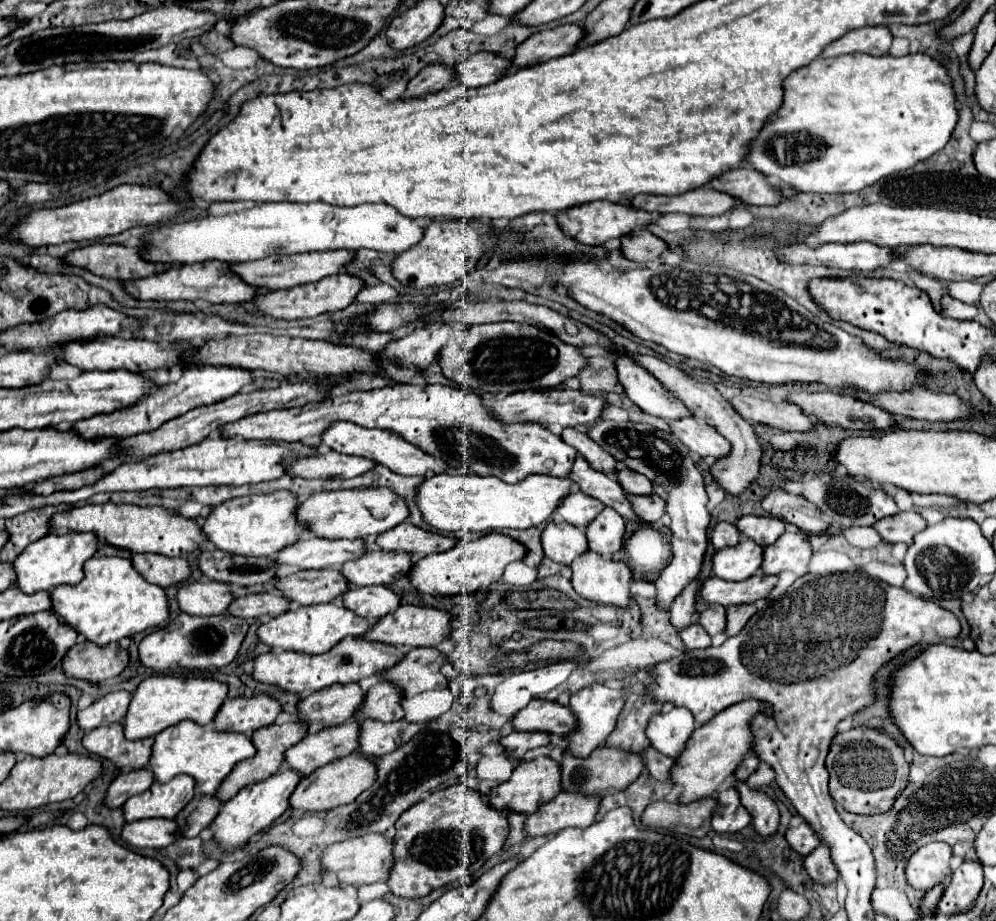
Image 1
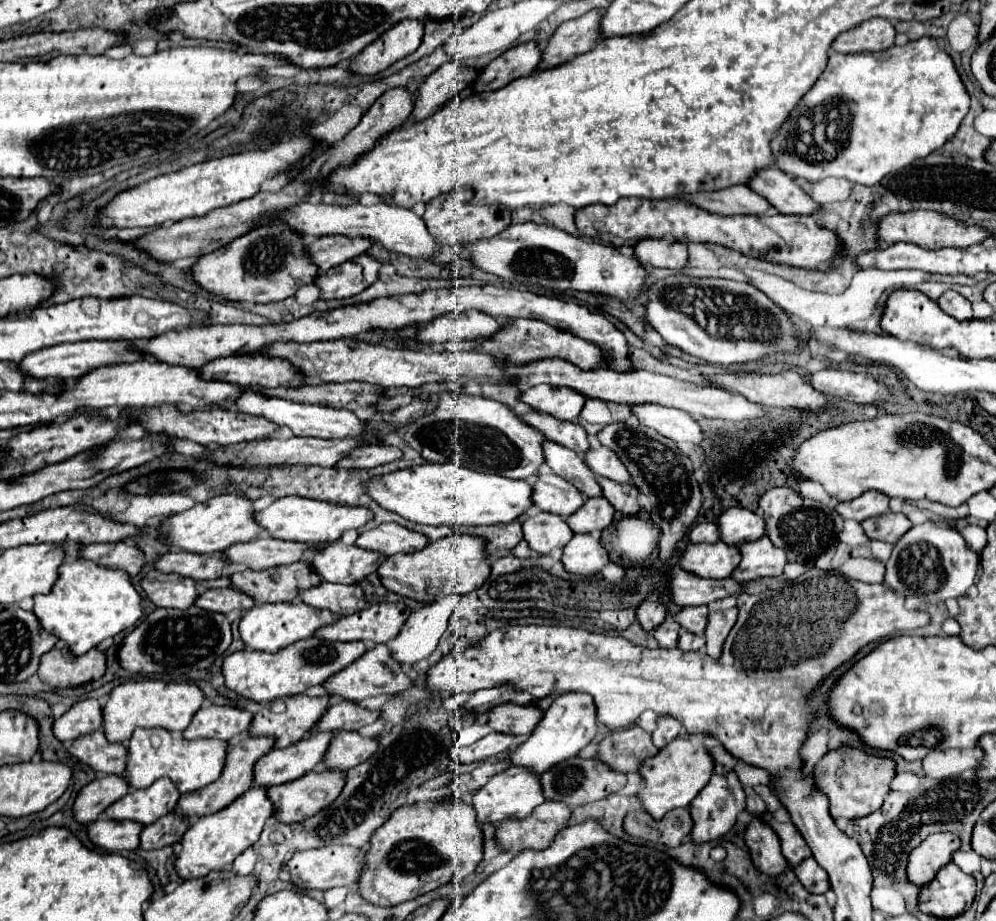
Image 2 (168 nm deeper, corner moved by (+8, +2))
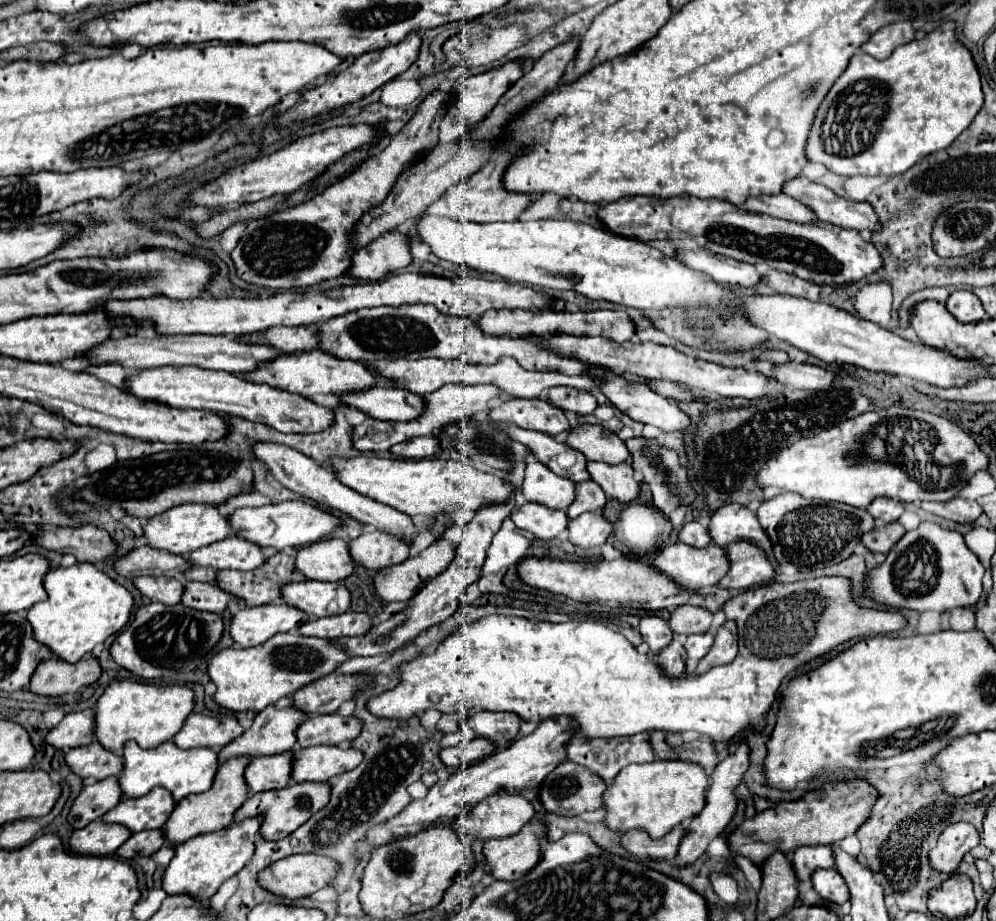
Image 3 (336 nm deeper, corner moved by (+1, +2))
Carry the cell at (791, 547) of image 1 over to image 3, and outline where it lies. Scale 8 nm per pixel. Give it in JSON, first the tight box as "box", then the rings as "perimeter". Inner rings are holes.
{"box":[718,542,774,590],"perimeter":[[[734,542],[726,546],[726,556],[730,562],[728,574],[718,582],[720,588],[746,590],[748,586],[760,586],[774,578],[774,568],[766,554],[750,542]]]}

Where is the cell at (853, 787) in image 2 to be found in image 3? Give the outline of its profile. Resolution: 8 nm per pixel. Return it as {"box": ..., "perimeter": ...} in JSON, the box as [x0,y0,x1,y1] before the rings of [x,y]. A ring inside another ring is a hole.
{"box":[728,780,878,866],"perimeter":[[[852,780],[842,784],[828,784],[818,792],[806,792],[796,802],[780,802],[774,808],[768,808],[754,818],[746,818],[734,832],[728,834],[730,858],[746,856],[756,866],[762,866],[776,850],[788,854],[800,846],[830,846],[850,834],[854,834],[862,822],[870,816],[878,794],[864,780]]]}

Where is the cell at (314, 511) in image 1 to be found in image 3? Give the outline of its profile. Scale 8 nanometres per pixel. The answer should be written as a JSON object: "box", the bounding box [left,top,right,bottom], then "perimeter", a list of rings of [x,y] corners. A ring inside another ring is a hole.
{"box":[230,502,340,550],"perimeter":[[[280,502],[270,506],[252,506],[252,508],[238,508],[230,516],[230,526],[234,528],[236,536],[256,544],[256,546],[270,546],[282,550],[286,546],[300,548],[302,544],[312,544],[324,536],[328,536],[334,528],[340,526],[340,520],[328,512],[318,510],[306,502]],[[288,542],[302,542],[302,544],[288,544]]]}

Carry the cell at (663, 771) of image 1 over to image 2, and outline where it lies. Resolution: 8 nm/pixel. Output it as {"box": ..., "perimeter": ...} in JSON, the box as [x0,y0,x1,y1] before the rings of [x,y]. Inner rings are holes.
{"box":[597,728,659,772],"perimeter":[[[627,728],[601,740],[597,758],[617,772],[637,772],[639,764],[659,750],[651,742],[651,734],[641,728]]]}

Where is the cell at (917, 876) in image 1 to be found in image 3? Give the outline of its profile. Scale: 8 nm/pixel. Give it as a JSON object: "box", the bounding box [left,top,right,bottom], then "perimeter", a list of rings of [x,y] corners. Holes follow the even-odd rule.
{"box":[930,822,980,874],"perimeter":[[[958,822],[950,824],[938,838],[934,850],[930,850],[930,864],[934,870],[950,874],[958,868],[964,854],[976,848],[980,842],[980,834],[972,824]]]}

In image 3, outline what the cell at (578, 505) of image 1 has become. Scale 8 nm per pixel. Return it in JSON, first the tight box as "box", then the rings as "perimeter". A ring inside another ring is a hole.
{"box":[522,462,574,510],"perimeter":[[[540,462],[526,464],[526,476],[522,482],[522,494],[530,502],[538,504],[562,504],[554,506],[566,510],[574,502],[574,482],[550,472]]]}

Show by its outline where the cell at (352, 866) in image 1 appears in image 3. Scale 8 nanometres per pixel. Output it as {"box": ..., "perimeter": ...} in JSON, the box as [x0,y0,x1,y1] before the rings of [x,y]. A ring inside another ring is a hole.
{"box":[258,854,336,900],"perimeter":[[[296,854],[260,870],[258,884],[276,896],[296,900],[328,886],[334,876],[336,866],[330,858],[318,854]]]}

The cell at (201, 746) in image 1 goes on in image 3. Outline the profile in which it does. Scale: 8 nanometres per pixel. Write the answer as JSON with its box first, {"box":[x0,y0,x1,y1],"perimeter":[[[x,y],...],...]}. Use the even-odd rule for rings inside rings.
{"box":[118,740,218,802],"perimeter":[[[128,740],[124,744],[122,758],[124,758],[124,770],[118,778],[118,782],[120,782],[124,798],[138,798],[138,796],[148,794],[154,786],[162,786],[178,802],[182,798],[186,798],[188,794],[198,794],[198,792],[208,790],[208,786],[212,786],[214,774],[218,770],[218,758],[216,758],[214,750],[210,750],[210,748],[182,750],[178,746],[172,746],[172,740],[160,744],[158,748],[150,748],[150,750],[144,750],[134,740]]]}

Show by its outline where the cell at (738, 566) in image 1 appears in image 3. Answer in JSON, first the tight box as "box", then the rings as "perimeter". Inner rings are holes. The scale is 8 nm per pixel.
{"box":[652,542,728,592],"perimeter":[[[676,542],[676,544],[670,544],[670,546],[664,546],[656,558],[652,560],[652,566],[656,570],[660,570],[664,576],[668,576],[670,580],[674,580],[680,588],[686,588],[690,592],[700,592],[704,590],[706,586],[714,586],[718,584],[726,570],[728,570],[728,562],[726,562],[726,554],[724,554],[724,548],[720,546],[706,546],[706,548],[692,548],[692,546],[686,546],[682,542]]]}

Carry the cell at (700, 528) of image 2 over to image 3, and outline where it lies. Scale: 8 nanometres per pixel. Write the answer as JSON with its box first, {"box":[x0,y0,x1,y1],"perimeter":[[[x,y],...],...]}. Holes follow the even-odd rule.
{"box":[678,520,710,548],"perimeter":[[[692,520],[692,522],[686,522],[678,534],[678,538],[692,546],[692,548],[706,548],[710,544],[710,536],[708,536],[708,528],[704,528],[700,522]]]}

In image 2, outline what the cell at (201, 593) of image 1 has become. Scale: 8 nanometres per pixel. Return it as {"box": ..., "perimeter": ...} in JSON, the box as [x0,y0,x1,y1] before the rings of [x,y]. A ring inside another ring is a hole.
{"box":[141,574,199,610],"perimeter":[[[157,574],[153,580],[143,578],[141,586],[159,608],[187,610],[199,598],[197,582],[179,574]]]}

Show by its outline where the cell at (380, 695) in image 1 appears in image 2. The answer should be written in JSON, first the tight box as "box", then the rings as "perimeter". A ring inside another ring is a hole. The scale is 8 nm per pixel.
{"box":[317,700,379,730],"perimeter":[[[341,700],[325,712],[325,716],[319,720],[317,730],[359,730],[367,724],[373,724],[379,718],[379,710],[367,710],[359,704]]]}

